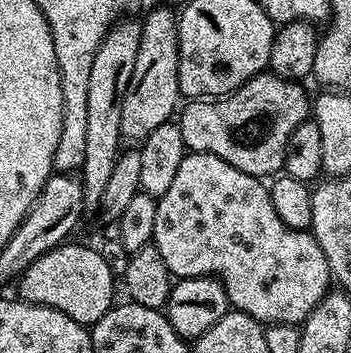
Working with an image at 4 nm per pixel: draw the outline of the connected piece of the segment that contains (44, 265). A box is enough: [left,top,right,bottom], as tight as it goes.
[16,242,113,326]

